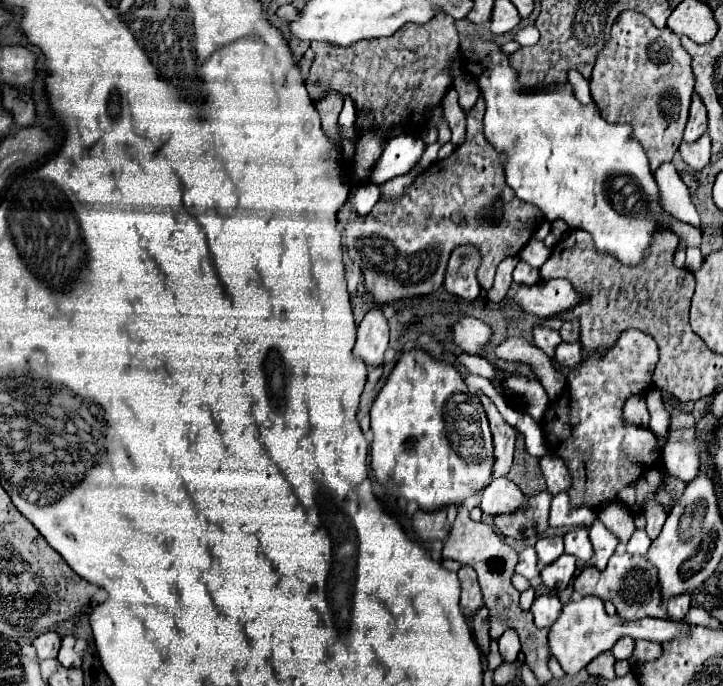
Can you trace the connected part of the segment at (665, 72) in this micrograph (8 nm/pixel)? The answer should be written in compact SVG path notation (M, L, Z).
M624 11L612 25L612 33L608 43L598 53L594 73L590 79L592 99L600 109L602 117L608 123L628 123L634 127L634 137L642 143L652 171L658 169L660 163L672 161L674 151L682 141L682 131L688 119L688 109L694 93L694 73L690 67L690 57L680 45L680 37L672 33L668 27L658 29L638 11Z

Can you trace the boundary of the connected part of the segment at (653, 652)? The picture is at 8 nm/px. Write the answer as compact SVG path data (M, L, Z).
M638 639L636 645L634 645L634 651L632 651L630 659L628 659L628 663L638 663L638 665L640 665L640 663L644 663L644 661L656 659L660 653L662 653L660 643L656 643L656 641L646 641L646 639Z

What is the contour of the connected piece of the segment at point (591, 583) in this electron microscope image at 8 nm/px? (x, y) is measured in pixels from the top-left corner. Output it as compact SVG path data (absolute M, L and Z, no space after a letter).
M614 553L604 571L596 567L584 567L574 579L574 591L580 595L596 595L602 601L612 601L622 619L642 619L642 617L666 617L666 609L660 601L660 591L656 587L656 569L648 565L642 555L618 555Z

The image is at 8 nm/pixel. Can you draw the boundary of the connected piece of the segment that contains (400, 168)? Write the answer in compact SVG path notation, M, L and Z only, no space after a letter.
M402 135L388 139L382 151L382 157L372 171L372 183L380 185L396 175L408 173L424 153L424 143L416 135Z

